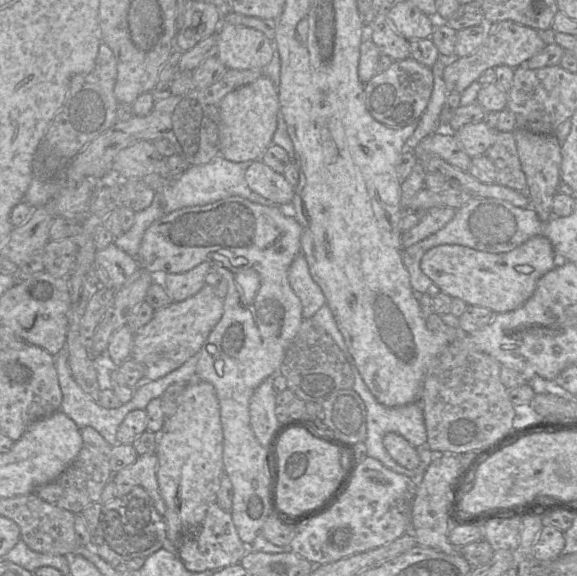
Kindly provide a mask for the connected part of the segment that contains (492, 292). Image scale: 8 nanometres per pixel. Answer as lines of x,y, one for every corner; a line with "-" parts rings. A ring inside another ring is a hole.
533,236
522,245
506,253
488,253
463,245
444,244
431,248
422,257
420,267
423,273
434,283
434,289
459,298
467,305
490,309
495,314
515,310
534,293
538,280
557,266
559,260
554,248
544,236

